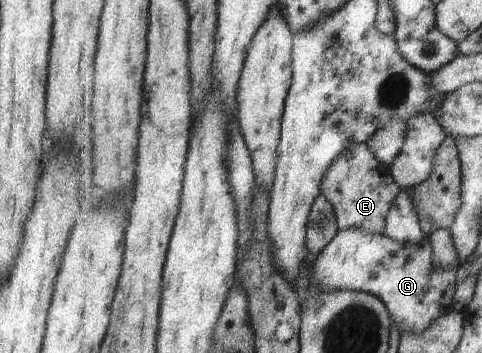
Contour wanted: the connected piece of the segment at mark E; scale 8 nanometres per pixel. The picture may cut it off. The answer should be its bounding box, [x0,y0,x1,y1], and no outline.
[321,143,402,235]

